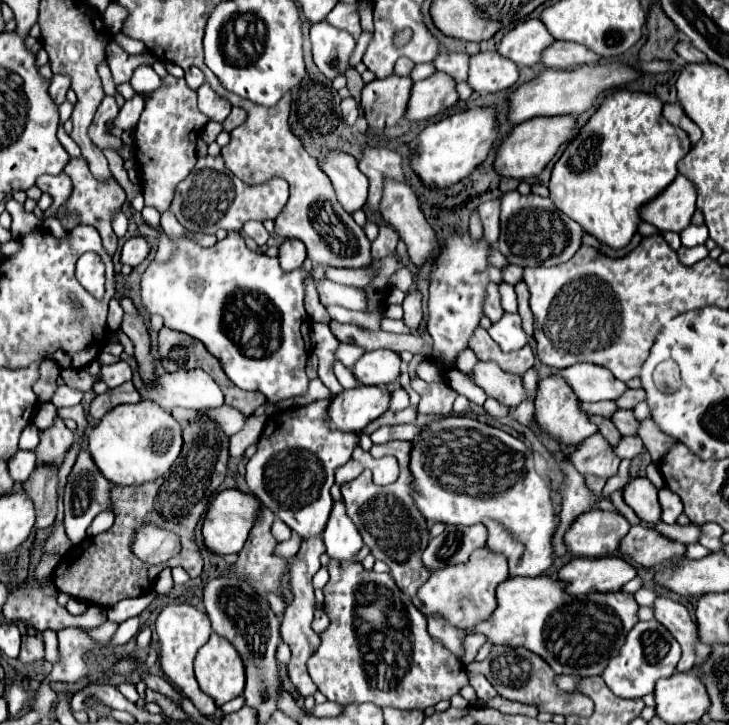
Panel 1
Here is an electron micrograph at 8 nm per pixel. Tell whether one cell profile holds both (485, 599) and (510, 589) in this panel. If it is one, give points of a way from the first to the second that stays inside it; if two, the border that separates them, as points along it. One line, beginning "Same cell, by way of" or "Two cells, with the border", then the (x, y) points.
Two cells, with the border (469, 633), (478, 623), (483, 623), (492, 616), (497, 607), (496, 589), (509, 578)

